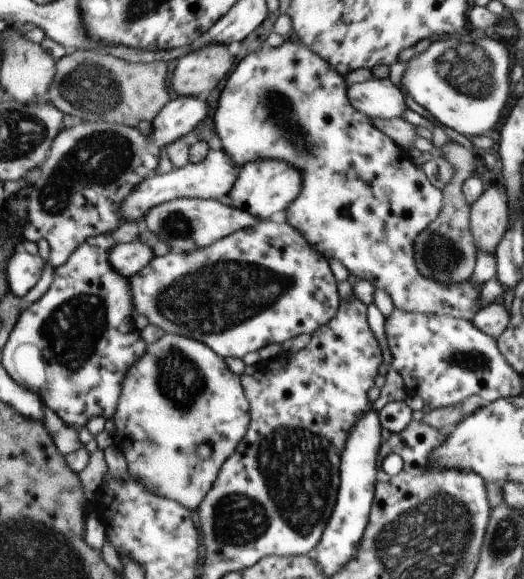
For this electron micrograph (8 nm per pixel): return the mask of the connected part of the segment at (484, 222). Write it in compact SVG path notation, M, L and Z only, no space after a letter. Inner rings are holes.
M492 186L470 208L470 233L475 247L494 253L508 227L508 197Z

